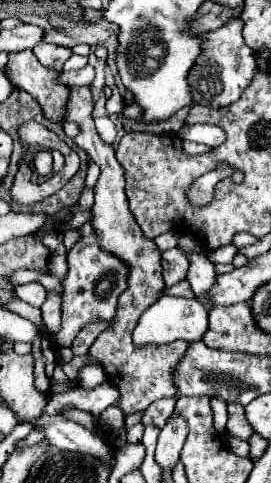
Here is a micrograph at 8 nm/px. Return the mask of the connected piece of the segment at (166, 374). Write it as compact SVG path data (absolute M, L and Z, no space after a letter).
M72 87L70 101L66 109L66 119L76 121L80 125L80 135L74 139L78 147L82 147L90 159L100 167L100 177L94 185L94 207L92 207L92 227L98 237L98 247L116 255L122 263L128 265L128 287L118 299L116 315L112 319L112 327L102 331L98 339L90 347L90 355L104 367L108 381L120 391L116 407L122 409L124 415L132 415L136 411L146 411L150 403L156 399L172 397L176 393L172 385L172 367L182 359L188 343L168 343L168 347L136 347L132 343L132 331L140 319L140 315L162 295L166 289L162 281L162 267L160 267L160 249L154 241L144 239L144 233L136 225L130 209L128 199L124 195L124 171L114 157L114 147L106 145L94 127L92 121L92 93L90 87Z

